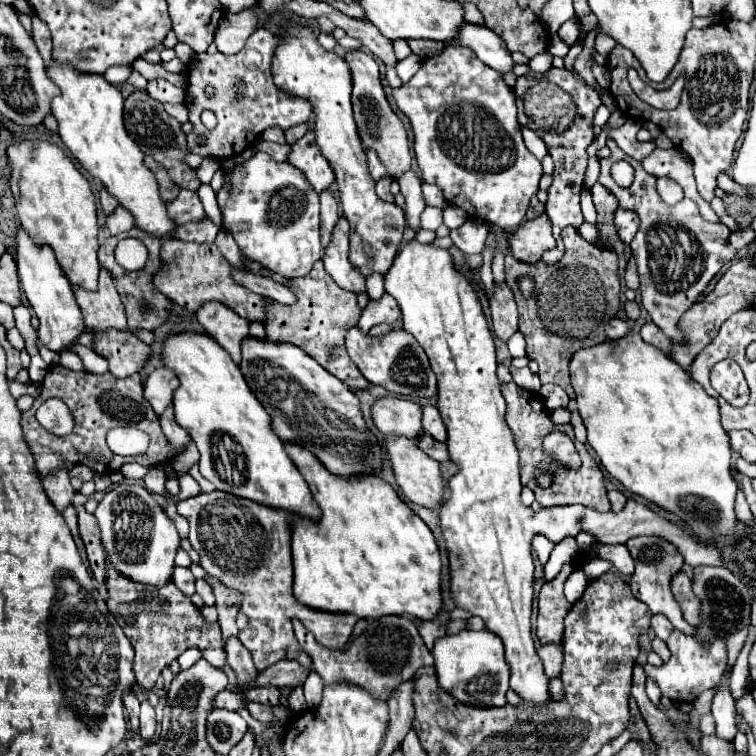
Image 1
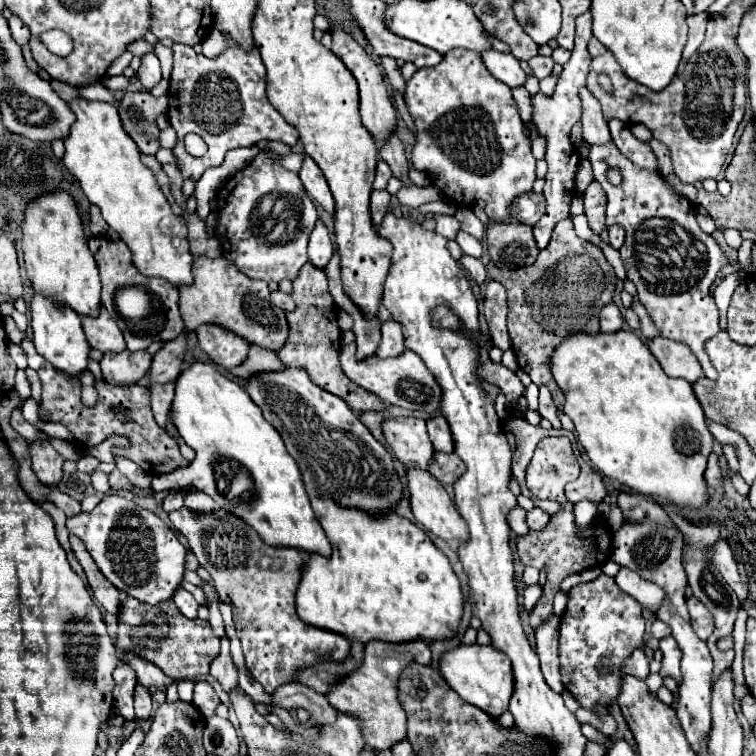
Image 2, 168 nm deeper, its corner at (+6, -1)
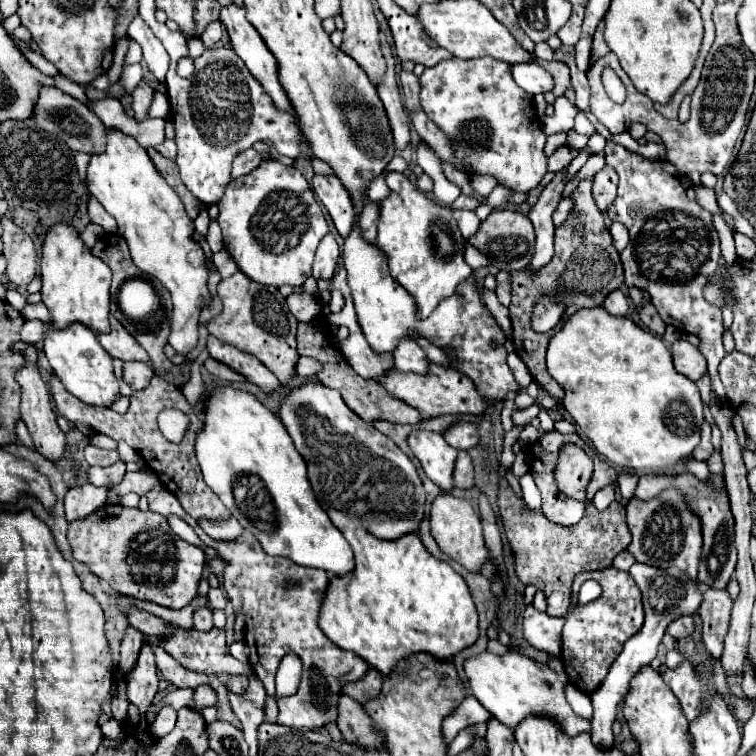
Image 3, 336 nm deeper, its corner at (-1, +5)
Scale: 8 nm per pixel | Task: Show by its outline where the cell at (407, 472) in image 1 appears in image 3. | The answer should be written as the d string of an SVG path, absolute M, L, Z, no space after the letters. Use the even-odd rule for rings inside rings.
M441 493L435 497L431 503L431 513L429 513L429 525L431 525L431 535L439 543L441 551L447 553L451 559L459 561L465 569L469 571L479 571L481 565L487 561L489 551L483 541L483 529L481 529L481 519L479 513L471 507L469 501L455 497L451 493Z

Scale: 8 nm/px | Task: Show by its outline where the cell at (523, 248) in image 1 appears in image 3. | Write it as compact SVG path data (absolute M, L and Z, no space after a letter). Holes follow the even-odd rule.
M509 209L493 211L479 227L479 233L475 233L475 237L469 239L469 243L473 243L499 271L525 269L531 263L531 257L535 253L535 233L529 217Z

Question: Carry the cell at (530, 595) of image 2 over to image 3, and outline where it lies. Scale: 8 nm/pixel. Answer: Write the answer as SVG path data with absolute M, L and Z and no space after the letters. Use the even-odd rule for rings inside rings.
M533 605L525 607L523 617L525 617L523 619L525 639L537 649L559 655L561 653L561 629L563 629L561 617L543 615Z

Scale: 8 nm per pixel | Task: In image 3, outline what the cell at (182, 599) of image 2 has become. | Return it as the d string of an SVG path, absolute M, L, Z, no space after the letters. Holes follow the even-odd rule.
M199 607L193 613L193 627L195 629L211 629L213 627L213 615L209 607Z

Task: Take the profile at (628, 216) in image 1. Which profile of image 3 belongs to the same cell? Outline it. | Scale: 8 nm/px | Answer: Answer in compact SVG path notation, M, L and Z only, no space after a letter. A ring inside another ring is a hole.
M613 223L611 225L611 235L613 235L613 245L617 251L623 251L629 243L629 233L627 233L627 227L623 223Z

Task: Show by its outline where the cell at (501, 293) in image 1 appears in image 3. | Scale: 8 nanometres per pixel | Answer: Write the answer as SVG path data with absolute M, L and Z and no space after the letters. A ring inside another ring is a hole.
M499 271L497 273L497 287L495 287L497 299L501 305L509 307L511 301L511 281L509 281L509 273L507 271Z

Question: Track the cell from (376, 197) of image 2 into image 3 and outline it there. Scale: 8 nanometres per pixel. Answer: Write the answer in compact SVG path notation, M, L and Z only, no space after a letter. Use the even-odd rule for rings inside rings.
M367 203L359 215L359 227L363 229L363 237L367 237L367 241L371 243L375 243L377 223L379 223L379 203Z

